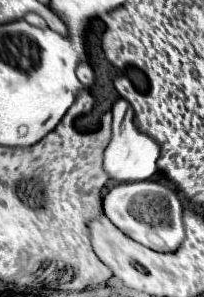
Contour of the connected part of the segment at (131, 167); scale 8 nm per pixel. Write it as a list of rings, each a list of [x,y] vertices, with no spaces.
[[[117,99],[111,107],[113,113],[113,137],[105,149],[103,157],[103,169],[107,171],[109,179],[113,181],[145,181],[151,179],[157,171],[157,159],[159,159],[159,145],[143,131],[139,131],[133,123],[133,107],[125,99]]]

